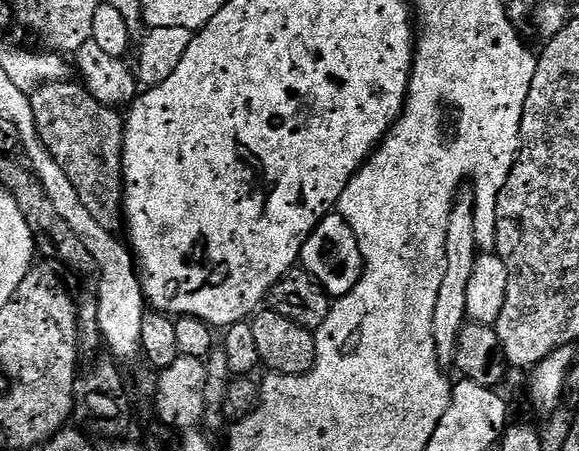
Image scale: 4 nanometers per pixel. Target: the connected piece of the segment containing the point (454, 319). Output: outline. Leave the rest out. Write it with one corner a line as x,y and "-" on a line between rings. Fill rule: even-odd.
465,195
458,196
453,203
453,210
447,219
447,263
443,275
443,287
439,287
439,295
435,299
435,315
433,316
433,338
437,359
442,366
449,367
455,362
455,351
459,331
467,323
467,283
471,283
471,271
479,256
477,249
477,213
473,210
473,201

